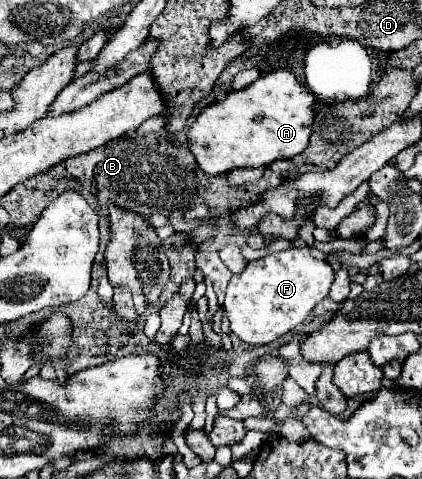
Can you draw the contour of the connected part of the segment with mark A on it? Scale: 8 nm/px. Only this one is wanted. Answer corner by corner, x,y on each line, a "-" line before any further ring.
287,70
259,76
251,86
233,90
225,100
213,102
201,110
189,130
189,152
195,156
199,168
211,176
293,158
309,144
313,102
313,94

